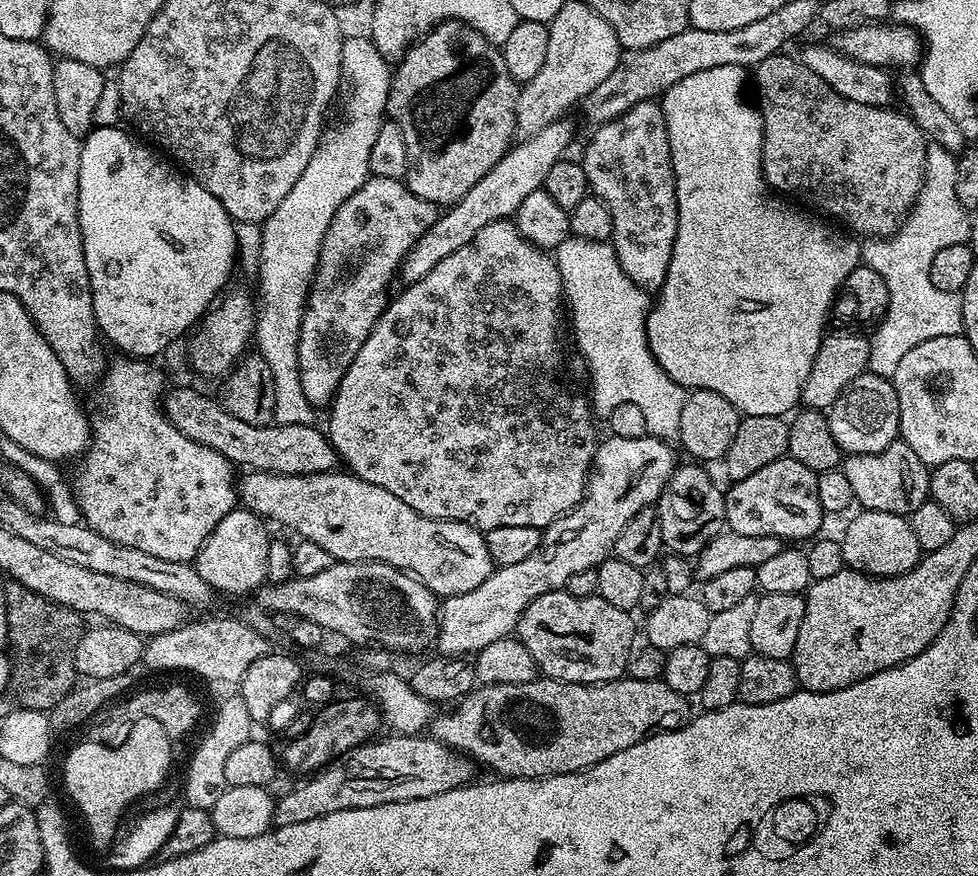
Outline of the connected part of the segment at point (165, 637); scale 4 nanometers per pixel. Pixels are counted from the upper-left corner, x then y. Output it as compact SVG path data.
M212 616L209 620L189 619L182 626L170 630L166 634L151 637L144 646L143 663L152 668L165 668L168 672L193 672L204 680L221 680L224 684L235 685L244 677L246 670L258 662L270 650L269 637L263 636L241 619L234 620L230 616Z

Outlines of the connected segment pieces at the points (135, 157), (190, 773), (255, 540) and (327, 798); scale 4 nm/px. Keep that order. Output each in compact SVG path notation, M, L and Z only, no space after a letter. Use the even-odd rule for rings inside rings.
M93 127L92 131L83 137L80 145L80 177L78 178L80 233L84 243L86 270L90 274L94 318L101 337L109 345L112 343L114 347L121 348L124 351L121 353L125 357L153 358L152 356L158 355L159 352L160 355L167 353L170 345L184 336L183 332L191 333L203 320L204 313L213 307L214 301L225 291L224 283L227 282L228 275L232 272L232 266L234 270L234 265L237 263L236 225L232 217L228 215L228 211L222 206L222 202L218 202L218 198L214 198L214 194L210 194L210 190L203 188L198 181L185 174L179 167L173 166L163 155L153 151L147 143L141 142L135 135L127 136L120 128L100 127Z
M232 694L218 708L216 718L204 739L197 746L186 772L186 782L182 784L182 796L187 807L211 811L227 788L225 782L226 759L231 750L251 739L254 722L249 716L246 704L239 695Z
M243 506L233 508L218 526L214 526L194 561L198 574L213 590L240 596L243 592L255 593L267 581L266 550L270 533L264 527L265 521Z
M388 734L385 740L380 739L342 753L315 774L309 775L305 784L293 786L290 794L276 800L273 825L278 828L294 826L294 822L310 822L310 818L322 818L322 814L334 814L338 810L434 798L434 794L446 794L446 790L473 783L473 761L465 753L432 739L431 735Z

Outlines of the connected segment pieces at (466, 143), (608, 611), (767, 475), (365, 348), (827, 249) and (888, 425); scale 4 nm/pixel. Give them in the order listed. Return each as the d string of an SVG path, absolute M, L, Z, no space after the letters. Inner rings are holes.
M446 20L442 24L436 25L430 32L424 33L415 44L409 48L400 63L395 65L392 81L390 82L390 90L388 91L388 111L387 119L394 120L402 130L402 138L406 146L406 154L408 155L408 175L406 183L408 189L419 198L419 200L428 200L431 204L437 206L451 206L465 196L470 190L470 186L474 186L474 182L478 182L478 178L482 178L486 174L490 174L490 170L504 157L508 149L514 143L516 131L516 103L520 97L520 88L518 82L510 74L510 70L506 70L506 62L504 61L504 53L497 45L492 44L485 38L482 33L474 31L468 24L463 24L461 20Z
M561 590L534 598L516 625L515 635L530 650L530 658L547 679L567 684L601 684L621 679L626 673L630 642L638 635L638 624L632 618L601 596L578 598Z
M786 455L770 462L770 466L762 466L750 478L742 478L731 485L732 489L724 492L724 518L727 527L738 534L754 534L755 536L773 536L785 542L808 542L817 535L820 523L826 520L826 513L818 502L817 473L811 472L802 462Z
M511 219L499 220L498 222L490 222L490 226L485 226L482 230L478 230L478 234L474 234L474 238L470 238L470 242L466 242L466 246L462 246L462 250L454 250L454 254L450 254L450 258L442 258L442 262L438 262L438 266L434 266L434 270L430 274L426 274L426 278L422 278L418 282L407 285L403 289L405 292L400 297L393 299L388 307L384 309L383 314L378 318L378 322L374 326L374 330L370 334L370 338L366 338L366 342L362 342L362 350L358 350L358 354L354 358L354 362L350 362L350 370L346 370L346 374L342 378L342 382L338 386L336 395L332 397L330 411L328 416L328 428L326 427L326 435L332 448L336 451L337 457L341 461L344 460L352 475L362 478L366 482L370 482L374 486L382 486L382 490L390 490L390 494L394 494L394 498L402 498L402 502L406 502L406 506L410 506L410 510L418 510L420 516L426 518L438 518L439 520L457 520L458 522L466 522L470 526L480 529L481 532L489 532L498 526L534 526L538 529L545 529L548 525L553 524L559 516L564 516L572 508L582 502L585 492L588 491L588 477L592 470L592 459L596 457L596 445L598 443L598 435L596 436L596 424L594 419L594 409L590 403L589 397L584 396L580 392L575 392L572 388L564 385L564 380L560 377L560 367L564 364L564 356L560 353L560 308L562 312L562 301L564 300L564 283L558 274L558 266L556 265L555 255L551 251L532 244L525 238L523 234L516 228L515 223Z
M710 66L710 70L698 70L698 74L690 74L682 78L682 82L674 82L674 86L664 91L662 107L670 142L672 169L676 175L678 234L674 238L674 250L670 254L670 266L666 270L664 284L648 310L646 338L652 357L656 359L658 366L662 366L665 377L672 384L680 384L685 390L714 390L714 394L722 394L722 398L726 398L726 402L733 404L744 416L770 414L787 417L800 404L806 374L810 374L810 366L814 366L814 354L818 354L820 341L826 335L824 320L826 324L832 301L840 291L841 284L861 263L862 248L859 243L855 244L851 240L851 235L843 236L842 233L827 228L823 224L823 219L811 220L810 217L795 212L790 205L783 204L788 202L768 187L762 170L764 127L760 121L759 111L751 103L748 105L744 101L744 76L745 69L738 66Z
M863 372L833 402L826 412L830 422L830 434L840 447L841 453L878 454L878 450L886 450L900 435L900 415L898 414L898 394L894 390L891 379L873 372Z

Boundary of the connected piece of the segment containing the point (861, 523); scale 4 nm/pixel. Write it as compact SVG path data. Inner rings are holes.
M857 511L857 516L848 524L844 536L840 540L845 565L858 572L866 572L869 576L901 576L906 574L920 561L922 549L918 546L918 538L914 538L914 530L910 530L907 516L886 514L885 512Z

